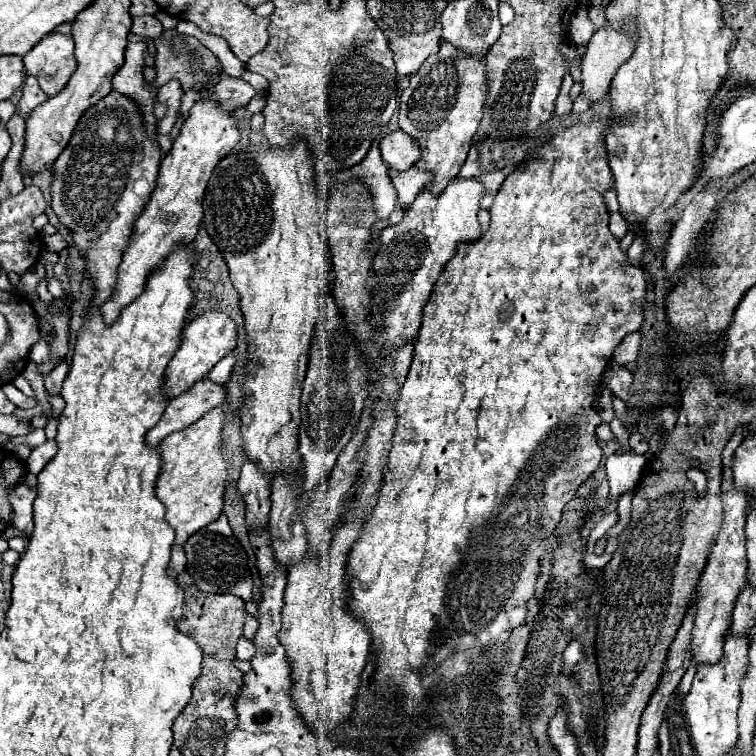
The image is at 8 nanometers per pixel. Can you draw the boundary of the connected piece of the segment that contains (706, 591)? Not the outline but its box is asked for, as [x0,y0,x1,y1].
[692,426,748,664]

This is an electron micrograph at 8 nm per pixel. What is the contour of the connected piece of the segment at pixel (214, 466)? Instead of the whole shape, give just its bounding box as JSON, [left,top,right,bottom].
[156,406,228,544]

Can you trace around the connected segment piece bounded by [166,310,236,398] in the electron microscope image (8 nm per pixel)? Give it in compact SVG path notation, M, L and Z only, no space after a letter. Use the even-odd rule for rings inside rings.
M212 310L194 318L184 328L182 344L166 368L166 396L174 398L188 390L196 380L204 378L224 354L228 354L234 348L236 348L236 324L226 312Z

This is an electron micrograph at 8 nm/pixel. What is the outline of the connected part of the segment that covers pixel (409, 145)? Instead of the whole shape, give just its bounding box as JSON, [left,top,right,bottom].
[380,130,420,170]

